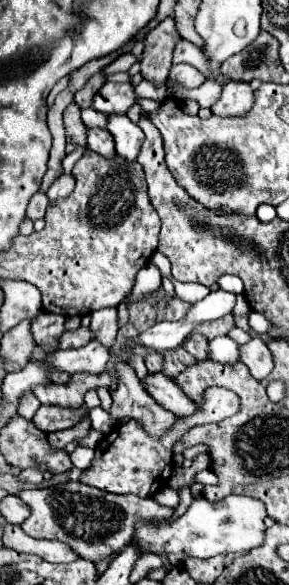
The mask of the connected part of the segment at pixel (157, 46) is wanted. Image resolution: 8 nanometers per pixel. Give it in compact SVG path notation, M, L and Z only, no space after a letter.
M172 18L162 20L156 28L152 28L144 38L144 56L142 56L142 76L158 86L164 84L172 66L172 52L178 44L180 34Z

